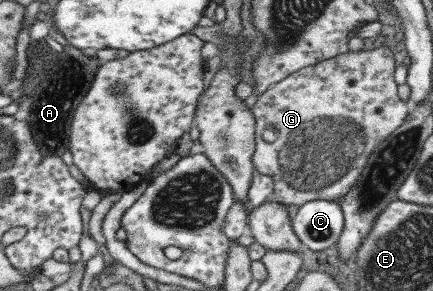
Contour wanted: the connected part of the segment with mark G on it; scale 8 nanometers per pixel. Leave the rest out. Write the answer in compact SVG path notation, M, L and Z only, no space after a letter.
M387 47L373 48L368 51L346 51L332 58L317 62L312 66L302 67L300 70L286 75L278 82L267 86L257 96L257 101L252 106L251 113L255 120L254 138L255 149L251 156L252 166L260 174L273 178L272 200L284 206L294 205L300 207L302 204L312 200L341 201L350 191L355 180L359 177L362 167L366 164L367 156L380 144L394 129L397 129L405 119L409 111L409 103L401 100L396 95L396 83L393 79L394 59L392 52Z

